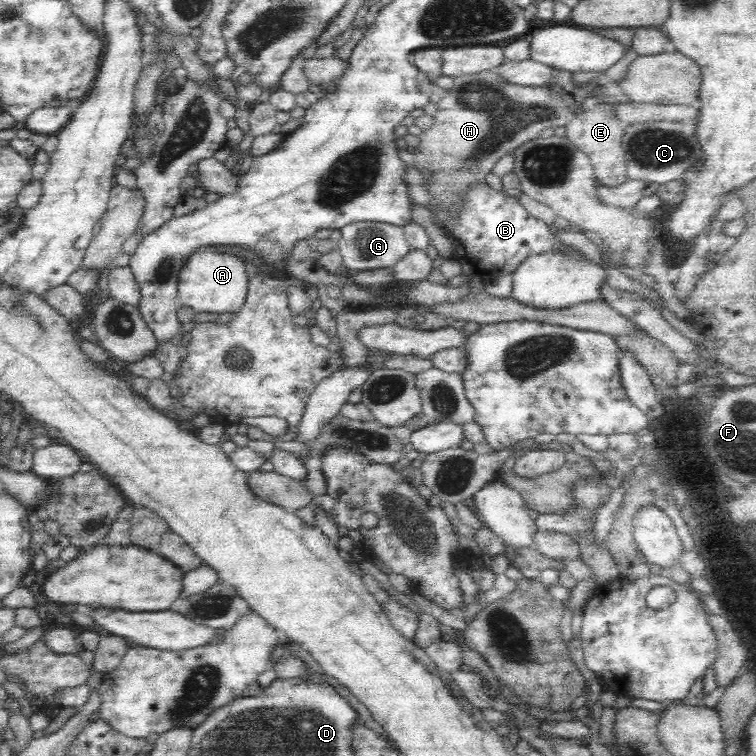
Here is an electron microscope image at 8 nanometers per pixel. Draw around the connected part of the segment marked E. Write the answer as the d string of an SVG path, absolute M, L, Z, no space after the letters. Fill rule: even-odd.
M611 102L598 103L591 109L582 109L565 126L564 136L588 156L599 186L616 186L628 179L627 160L621 139L624 136L625 127L626 125L614 116Z

